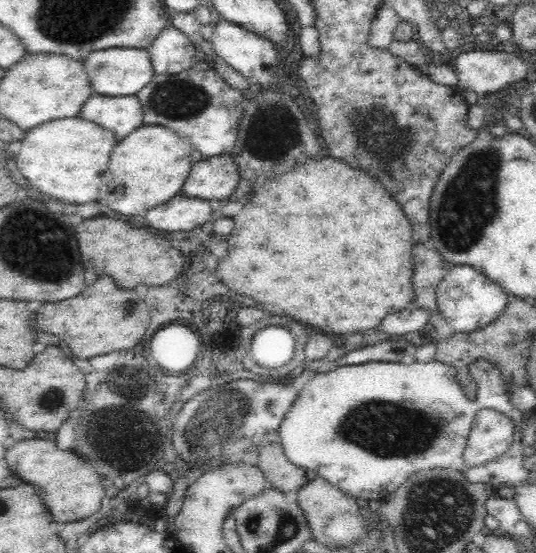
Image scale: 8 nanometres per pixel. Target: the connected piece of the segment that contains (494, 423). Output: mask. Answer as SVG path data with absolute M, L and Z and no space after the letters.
M480 409L473 419L462 458L468 466L485 463L507 453L514 438L510 417L495 409Z

